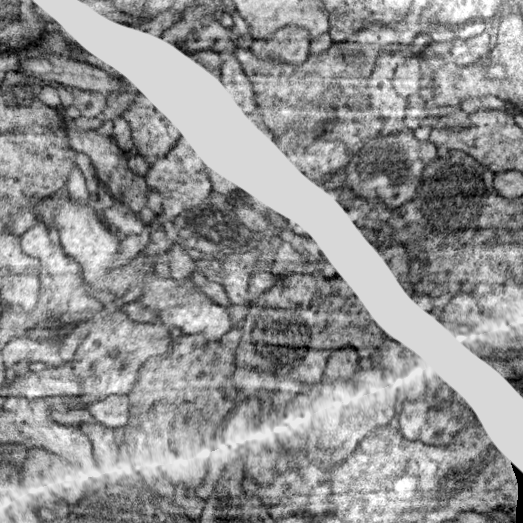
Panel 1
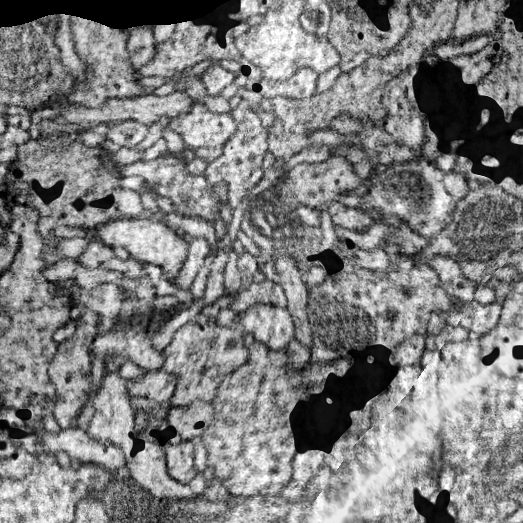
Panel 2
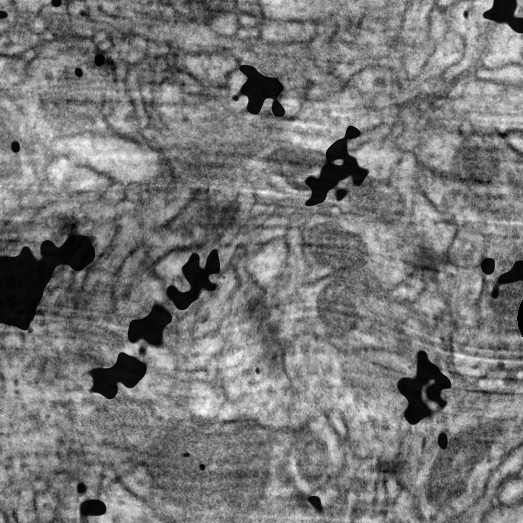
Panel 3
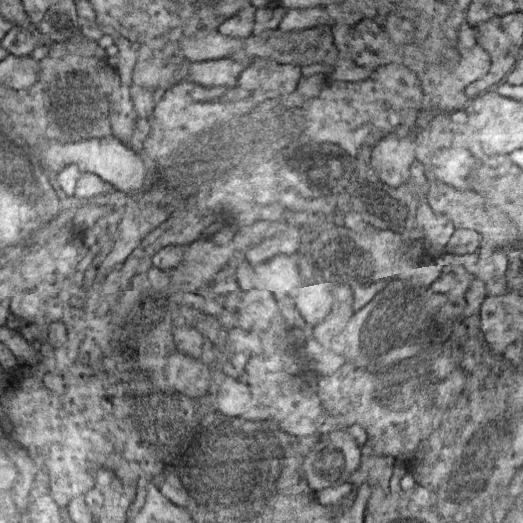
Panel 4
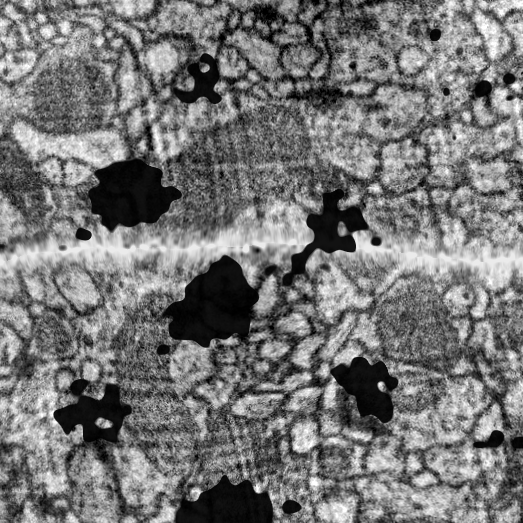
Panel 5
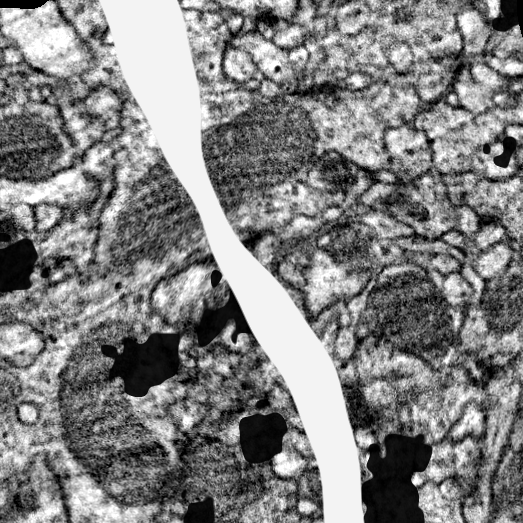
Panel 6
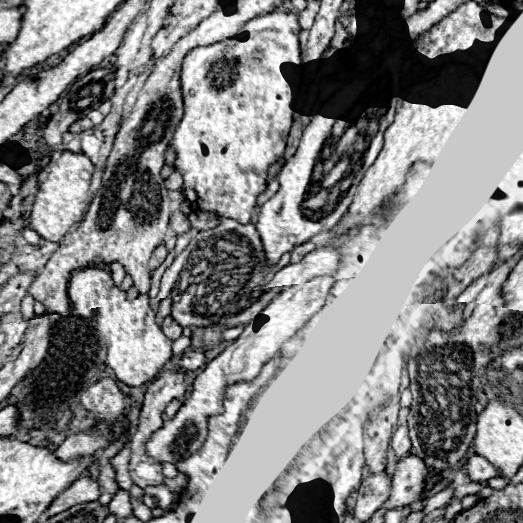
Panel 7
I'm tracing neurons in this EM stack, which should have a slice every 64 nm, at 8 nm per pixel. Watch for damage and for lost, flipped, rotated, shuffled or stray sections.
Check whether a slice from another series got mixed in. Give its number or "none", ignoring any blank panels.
7

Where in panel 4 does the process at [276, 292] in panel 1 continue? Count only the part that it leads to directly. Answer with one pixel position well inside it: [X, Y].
[347, 268]

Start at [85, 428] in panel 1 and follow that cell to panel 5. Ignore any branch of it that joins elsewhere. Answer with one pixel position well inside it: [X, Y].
[253, 406]

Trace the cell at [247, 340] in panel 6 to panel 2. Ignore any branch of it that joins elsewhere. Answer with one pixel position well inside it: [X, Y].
[204, 358]

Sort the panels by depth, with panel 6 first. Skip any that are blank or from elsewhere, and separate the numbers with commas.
6, 5, 4, 3, 2, 1

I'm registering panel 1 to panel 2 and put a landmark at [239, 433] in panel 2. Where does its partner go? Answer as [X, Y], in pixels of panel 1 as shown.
[160, 431]

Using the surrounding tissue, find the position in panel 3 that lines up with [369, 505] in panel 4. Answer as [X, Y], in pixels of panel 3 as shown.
[357, 508]

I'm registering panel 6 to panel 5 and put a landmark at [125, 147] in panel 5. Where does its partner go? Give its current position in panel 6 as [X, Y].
[91, 183]

